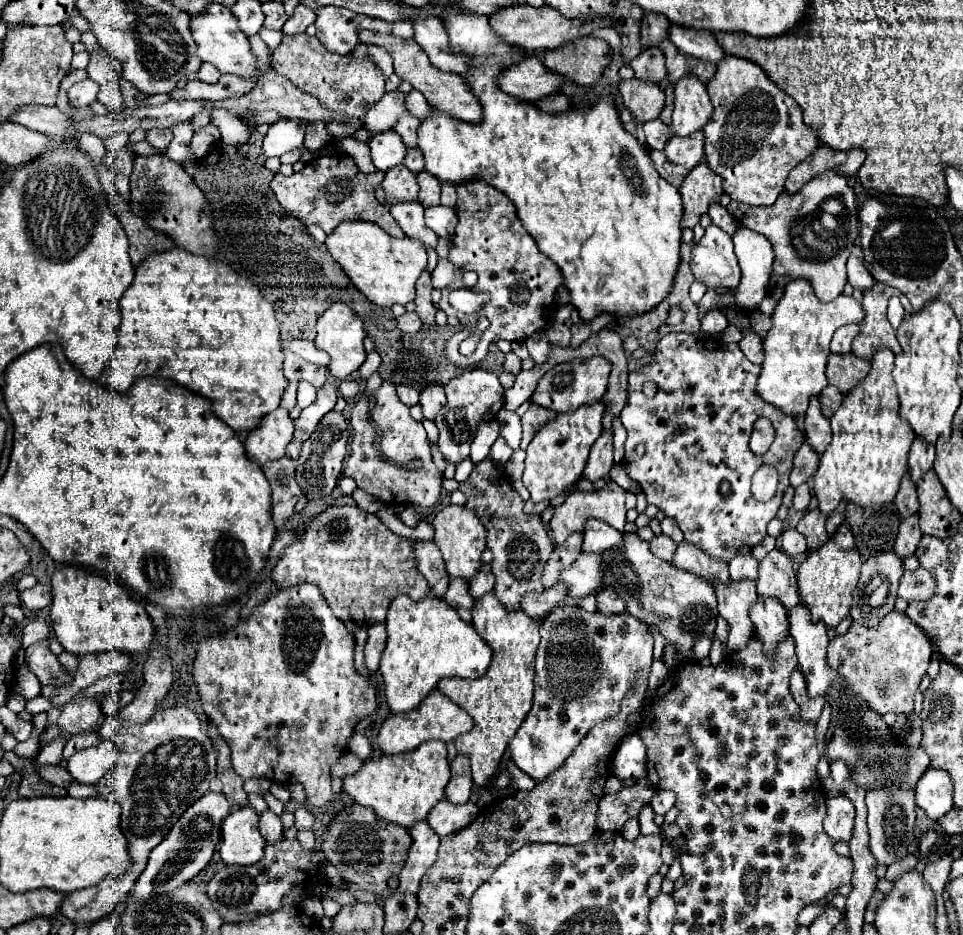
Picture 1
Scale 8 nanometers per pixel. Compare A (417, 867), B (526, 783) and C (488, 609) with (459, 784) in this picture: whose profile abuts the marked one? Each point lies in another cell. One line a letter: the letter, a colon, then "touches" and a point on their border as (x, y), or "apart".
A: apart
B: apart
C: touches (470, 767)

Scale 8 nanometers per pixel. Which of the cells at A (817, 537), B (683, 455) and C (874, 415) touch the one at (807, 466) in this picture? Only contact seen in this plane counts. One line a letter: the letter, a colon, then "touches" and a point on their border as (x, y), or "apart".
A: apart
B: touches (792, 462)
C: touches (817, 466)

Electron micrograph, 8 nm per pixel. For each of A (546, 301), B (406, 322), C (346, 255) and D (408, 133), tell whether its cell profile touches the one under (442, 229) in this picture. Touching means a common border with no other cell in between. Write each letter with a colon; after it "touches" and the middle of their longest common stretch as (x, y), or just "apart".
A: touches (457, 222)
B: apart
C: apart
D: apart

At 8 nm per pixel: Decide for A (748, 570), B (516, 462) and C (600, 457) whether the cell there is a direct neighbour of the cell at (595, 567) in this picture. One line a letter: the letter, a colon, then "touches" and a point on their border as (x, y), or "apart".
A: apart
B: apart
C: apart

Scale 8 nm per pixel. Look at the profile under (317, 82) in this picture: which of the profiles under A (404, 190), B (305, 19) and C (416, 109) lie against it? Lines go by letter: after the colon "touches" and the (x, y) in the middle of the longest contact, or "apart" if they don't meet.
A: apart
B: touches (295, 34)
C: apart

